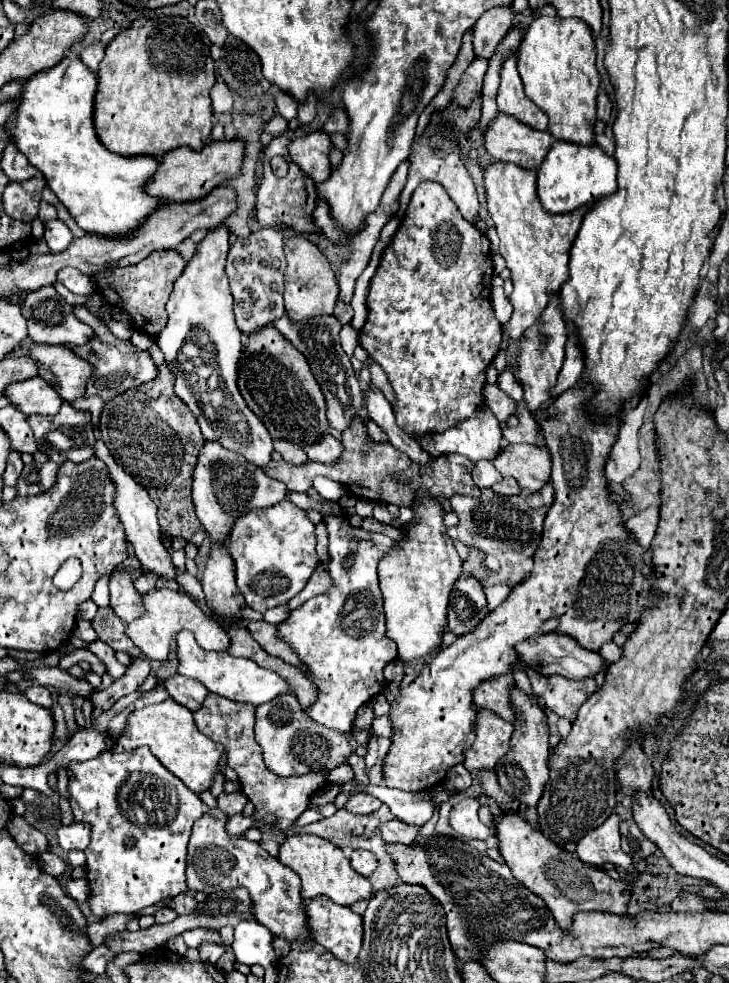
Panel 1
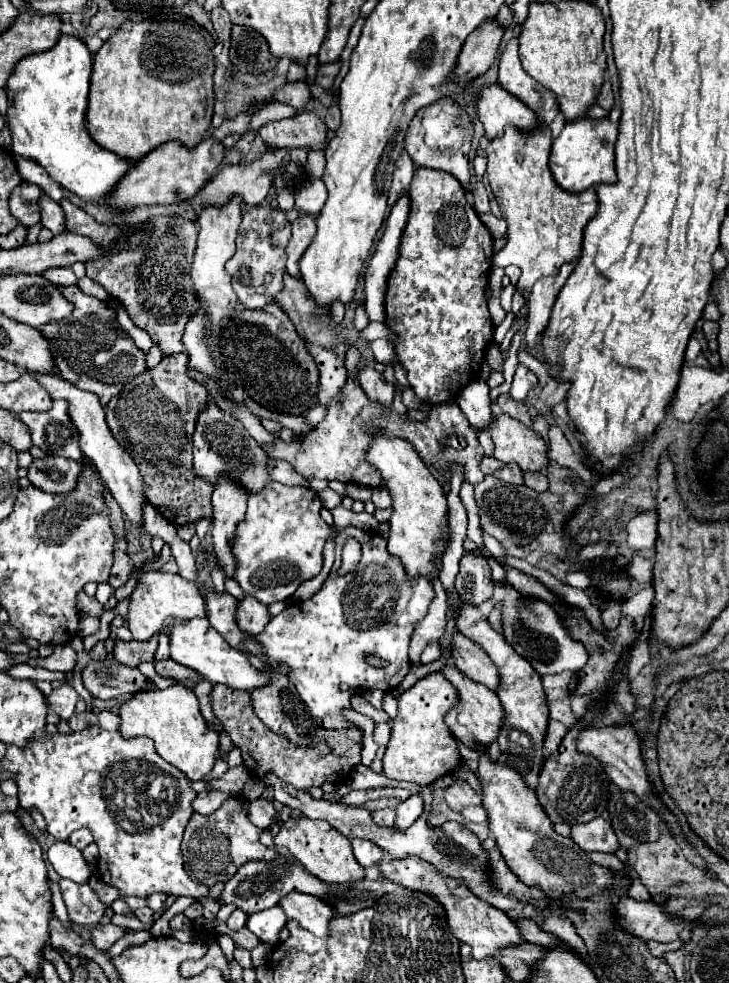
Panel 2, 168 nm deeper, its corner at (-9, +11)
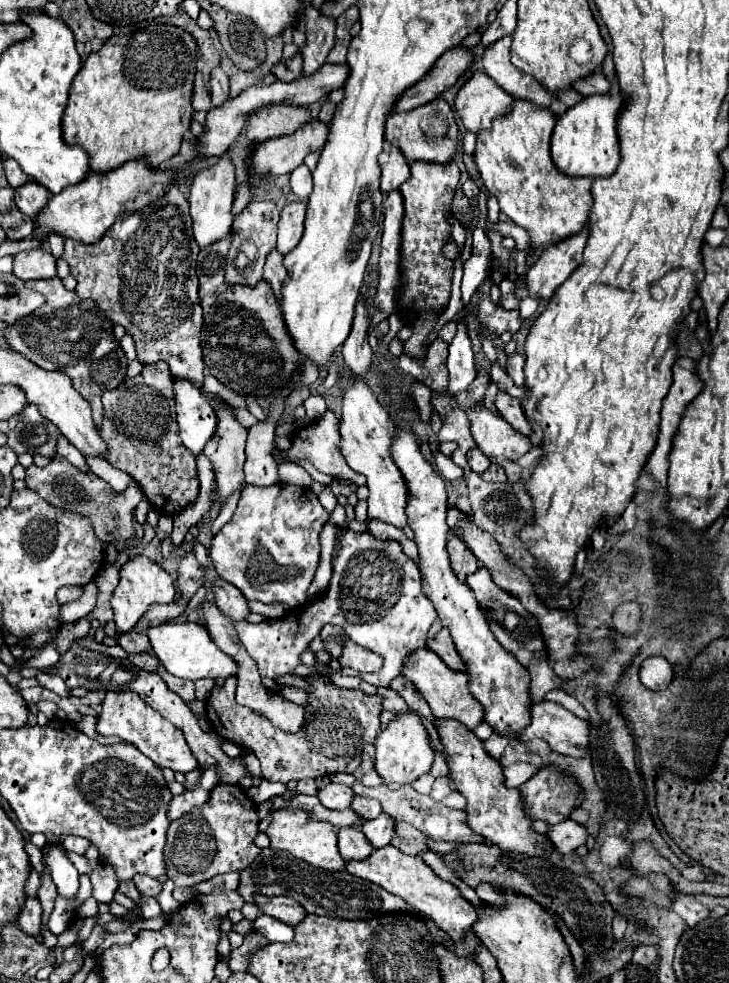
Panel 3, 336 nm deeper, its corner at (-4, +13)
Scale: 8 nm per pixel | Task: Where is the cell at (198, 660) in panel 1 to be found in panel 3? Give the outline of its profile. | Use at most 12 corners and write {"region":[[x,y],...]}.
{"region":[[163,623],[149,641],[181,679],[227,679],[237,661],[201,623]]}

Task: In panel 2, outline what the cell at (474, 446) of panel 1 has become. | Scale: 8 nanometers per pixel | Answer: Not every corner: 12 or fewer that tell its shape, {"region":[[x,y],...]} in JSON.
{"region":[[484,379],[470,381],[458,405],[474,429],[488,427],[492,403]]}

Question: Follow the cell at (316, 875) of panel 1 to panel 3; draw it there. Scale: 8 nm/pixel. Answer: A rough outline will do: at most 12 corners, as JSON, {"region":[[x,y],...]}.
{"region":[[301,809],[273,811],[273,851],[345,871],[337,829]]}

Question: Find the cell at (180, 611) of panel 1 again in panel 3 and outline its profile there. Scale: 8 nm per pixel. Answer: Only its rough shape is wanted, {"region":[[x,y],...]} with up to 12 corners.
{"region":[[145,555],[121,567],[111,607],[131,631],[153,603],[173,603],[171,575]]}

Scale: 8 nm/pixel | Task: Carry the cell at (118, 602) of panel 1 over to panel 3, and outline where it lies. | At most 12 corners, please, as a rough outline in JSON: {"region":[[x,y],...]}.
{"region":[[63,435],[57,441],[57,453],[89,473],[89,465]]}

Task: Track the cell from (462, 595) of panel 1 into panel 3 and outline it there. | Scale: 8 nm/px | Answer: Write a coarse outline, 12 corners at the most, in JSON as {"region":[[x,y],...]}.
{"region":[[459,539],[447,541],[451,569],[459,581],[477,571],[473,551]]}

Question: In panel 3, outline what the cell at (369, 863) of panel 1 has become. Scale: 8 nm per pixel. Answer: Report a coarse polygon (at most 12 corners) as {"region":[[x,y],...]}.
{"region":[[359,829],[339,831],[339,851],[347,861],[369,857],[373,847]]}

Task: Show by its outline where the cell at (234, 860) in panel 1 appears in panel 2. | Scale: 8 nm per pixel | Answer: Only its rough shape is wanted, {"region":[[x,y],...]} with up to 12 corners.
{"region":[[248,799],[192,815],[182,857],[212,887],[248,861],[278,861],[248,819]]}

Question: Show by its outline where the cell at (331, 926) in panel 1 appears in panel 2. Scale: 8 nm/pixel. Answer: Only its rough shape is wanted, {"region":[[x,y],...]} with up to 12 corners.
{"region":[[290,893],[278,907],[302,929],[330,935],[332,907],[318,897]]}

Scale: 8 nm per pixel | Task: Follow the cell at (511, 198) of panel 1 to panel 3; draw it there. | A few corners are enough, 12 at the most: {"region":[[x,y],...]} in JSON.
{"region":[[515,99],[475,165],[531,251],[579,233],[589,177],[557,171],[551,109]]}

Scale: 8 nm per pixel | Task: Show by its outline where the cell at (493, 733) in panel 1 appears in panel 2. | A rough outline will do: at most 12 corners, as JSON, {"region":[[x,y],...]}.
{"region":[[440,673],[456,687],[458,703],[444,721],[458,741],[490,745],[504,709],[494,691],[458,673]]}

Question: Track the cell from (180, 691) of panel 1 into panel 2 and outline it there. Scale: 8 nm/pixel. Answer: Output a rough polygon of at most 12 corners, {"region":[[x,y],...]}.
{"region":[[172,659],[154,661],[162,677],[202,681],[198,673]]}

